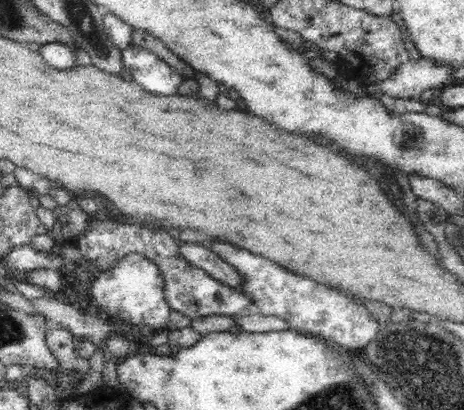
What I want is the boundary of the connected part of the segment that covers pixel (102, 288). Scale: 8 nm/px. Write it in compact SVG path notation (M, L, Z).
M129 253L113 267L102 271L93 279L89 290L93 296L93 306L100 306L116 321L128 325L142 325L155 332L165 328L169 323L173 309L165 299L165 279L157 265L141 253Z

